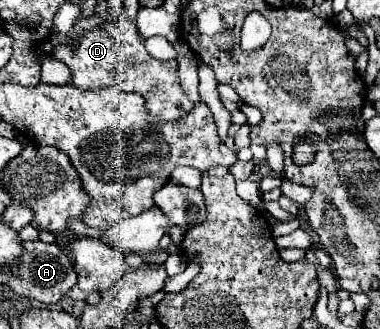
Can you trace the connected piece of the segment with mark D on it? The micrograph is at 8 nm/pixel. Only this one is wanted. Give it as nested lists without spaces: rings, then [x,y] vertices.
[[[107,21],[97,29],[85,31],[69,45],[57,45],[51,53],[71,69],[71,83],[79,89],[105,89],[119,85],[125,92],[141,93],[147,101],[147,111],[163,121],[177,121],[193,109],[193,103],[179,85],[177,61],[155,61],[143,47],[143,39],[133,21]]]

